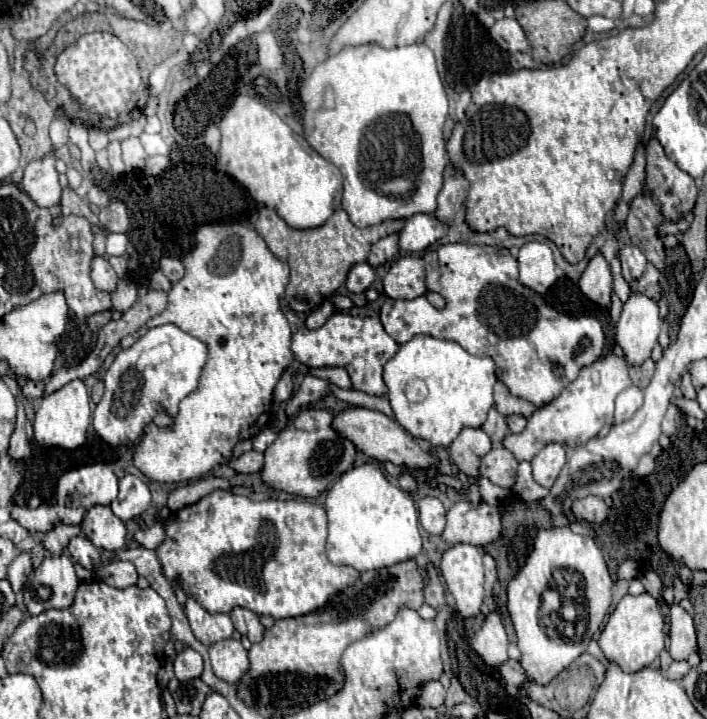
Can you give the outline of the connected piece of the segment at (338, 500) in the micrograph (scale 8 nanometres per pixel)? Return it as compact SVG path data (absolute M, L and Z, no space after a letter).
M374 463L354 465L332 485L326 497L328 513L328 559L336 565L350 565L356 571L370 571L414 559L422 551L418 531L418 509L410 493L390 483Z

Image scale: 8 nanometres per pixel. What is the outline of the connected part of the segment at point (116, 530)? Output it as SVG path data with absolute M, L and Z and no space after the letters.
M106 505L90 507L80 523L82 533L100 549L116 551L126 543L126 527Z

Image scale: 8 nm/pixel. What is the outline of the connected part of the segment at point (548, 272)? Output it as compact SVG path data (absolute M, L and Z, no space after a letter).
M528 241L518 253L520 283L534 289L536 293L546 293L556 281L556 263L552 251L546 243Z

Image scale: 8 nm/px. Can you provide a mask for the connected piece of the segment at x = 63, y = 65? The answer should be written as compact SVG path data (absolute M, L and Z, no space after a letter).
M88 33L82 35L76 43L66 47L56 59L56 79L62 87L66 87L72 99L96 115L104 115L108 119L120 117L126 109L128 101L140 87L140 69L132 51L112 33Z

